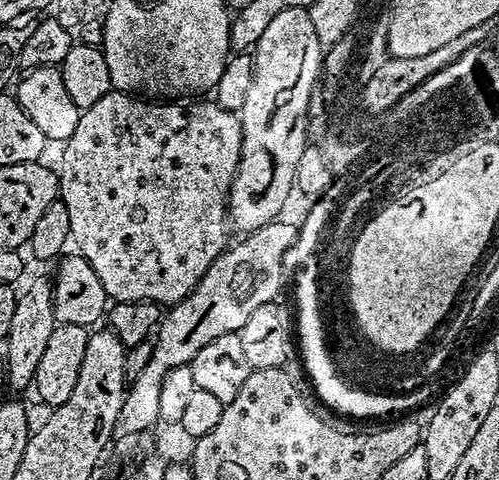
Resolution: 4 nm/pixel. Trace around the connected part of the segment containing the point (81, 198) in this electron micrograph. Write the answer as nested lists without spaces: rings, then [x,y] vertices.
[[[113,90],[98,98],[94,106],[81,111],[74,134],[70,134],[70,138],[62,144],[64,153],[60,156],[60,168],[58,167],[60,178],[58,199],[70,213],[71,243],[73,245],[76,243],[80,247],[77,248],[79,255],[83,256],[86,262],[90,262],[94,274],[98,274],[98,282],[102,282],[102,290],[106,290],[109,301],[116,304],[171,306],[195,290],[200,279],[206,274],[206,270],[210,270],[210,266],[226,251],[226,245],[229,243],[230,228],[226,223],[228,191],[232,188],[232,179],[236,177],[241,146],[242,130],[239,115],[218,106],[212,98],[192,98],[184,103],[153,102],[148,98]]]

